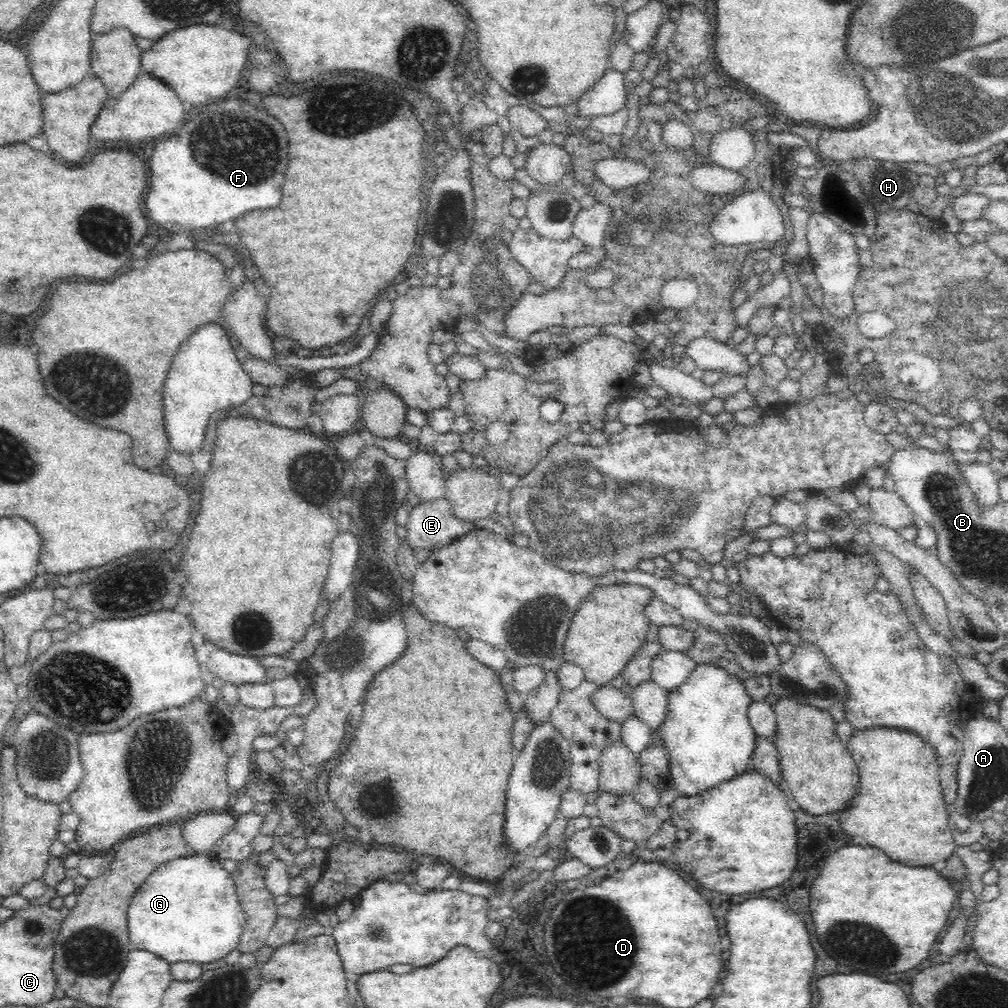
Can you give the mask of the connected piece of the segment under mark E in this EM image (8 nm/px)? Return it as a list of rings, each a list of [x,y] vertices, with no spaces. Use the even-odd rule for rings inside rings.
[[[445,498],[410,507],[405,529],[408,544],[418,556],[425,555],[424,550],[430,553],[437,546],[448,546],[473,529],[472,522],[460,521],[454,516],[452,505]]]

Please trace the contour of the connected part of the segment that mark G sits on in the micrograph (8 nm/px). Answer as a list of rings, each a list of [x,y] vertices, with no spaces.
[[[194,854],[164,862],[150,872],[129,904],[127,922],[133,948],[152,952],[170,964],[192,961],[203,965],[220,960],[237,948],[246,915],[236,895],[236,884],[222,862],[210,854]]]

